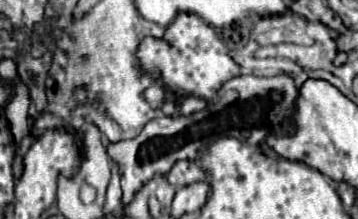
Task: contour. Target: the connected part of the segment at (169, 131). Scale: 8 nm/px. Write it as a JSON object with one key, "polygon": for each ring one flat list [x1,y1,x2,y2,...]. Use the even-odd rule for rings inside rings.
{"polygon":[[287,73,275,77,239,75,223,83,217,95,211,101,207,101,205,109,191,115,171,115,171,117,163,115,159,119,149,121,135,139,119,141,107,147,109,157,117,161,121,169,123,201,129,203,135,191,155,173,163,175,169,173,169,169,179,159,195,159,207,143,219,137,233,137,249,145,259,145,269,135,291,137,297,131,295,125,297,99,299,99,299,87,295,85,293,75]]}

